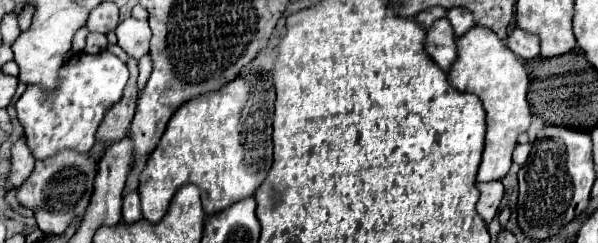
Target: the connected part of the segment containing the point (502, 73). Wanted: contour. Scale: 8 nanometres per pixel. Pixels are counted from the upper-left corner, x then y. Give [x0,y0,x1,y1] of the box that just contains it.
[448,26,532,182]

